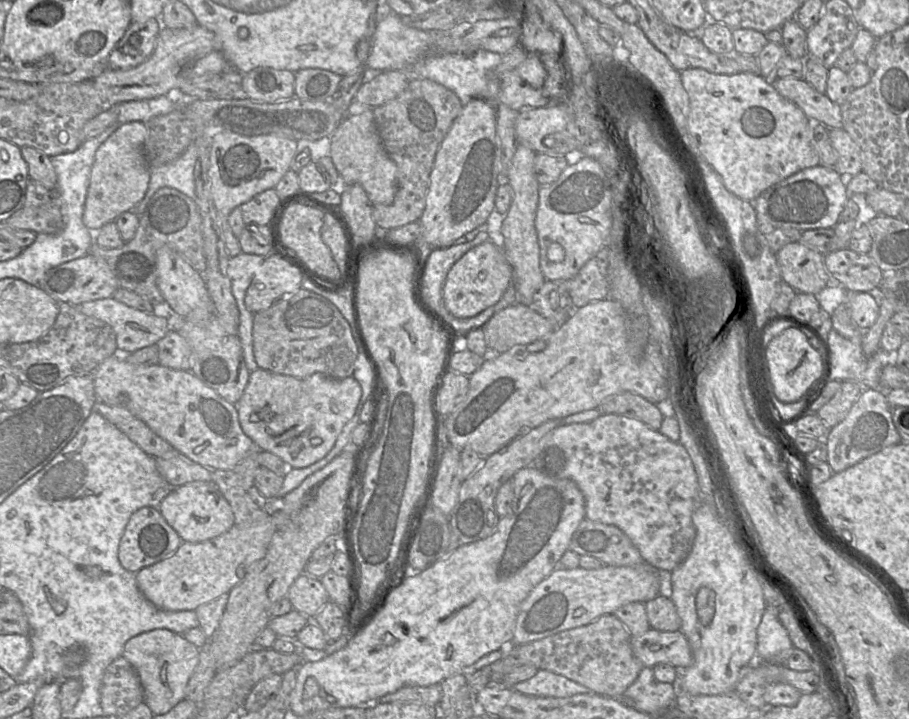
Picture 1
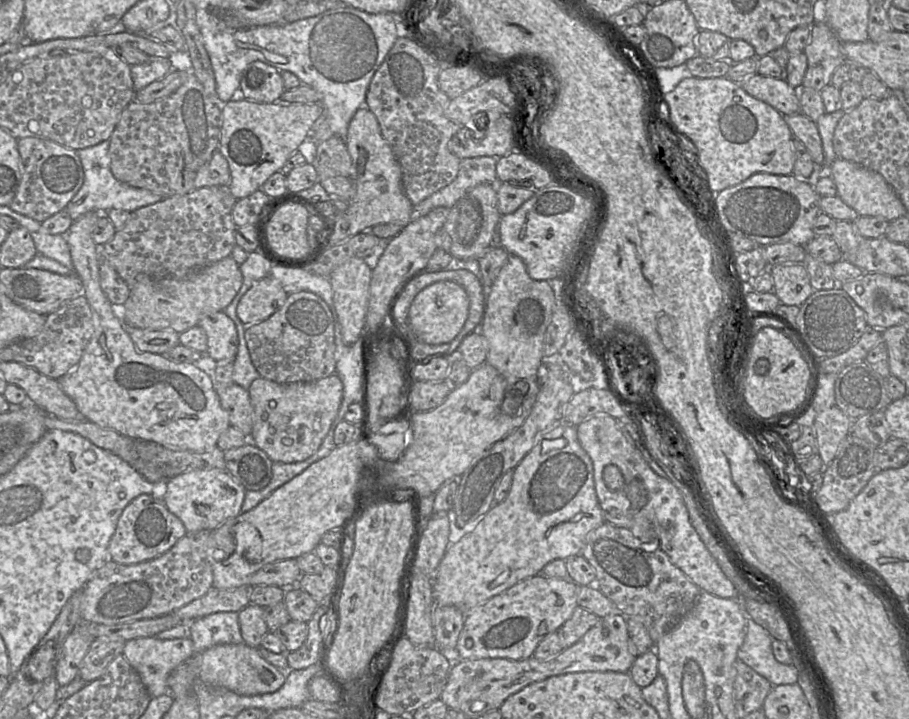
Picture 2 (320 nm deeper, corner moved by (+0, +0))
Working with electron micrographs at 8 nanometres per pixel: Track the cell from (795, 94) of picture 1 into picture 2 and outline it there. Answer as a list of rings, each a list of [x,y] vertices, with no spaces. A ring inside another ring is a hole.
[[[756,73],[741,86],[749,95],[771,105],[782,115],[801,113],[799,99],[802,87],[794,88],[785,79]]]

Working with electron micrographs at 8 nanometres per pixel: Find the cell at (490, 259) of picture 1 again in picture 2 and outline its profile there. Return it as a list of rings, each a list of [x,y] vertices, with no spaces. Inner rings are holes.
[[[440,281],[421,290],[412,301],[408,319],[415,337],[422,343],[450,343],[464,326],[469,311],[469,299],[462,286],[453,281]]]

